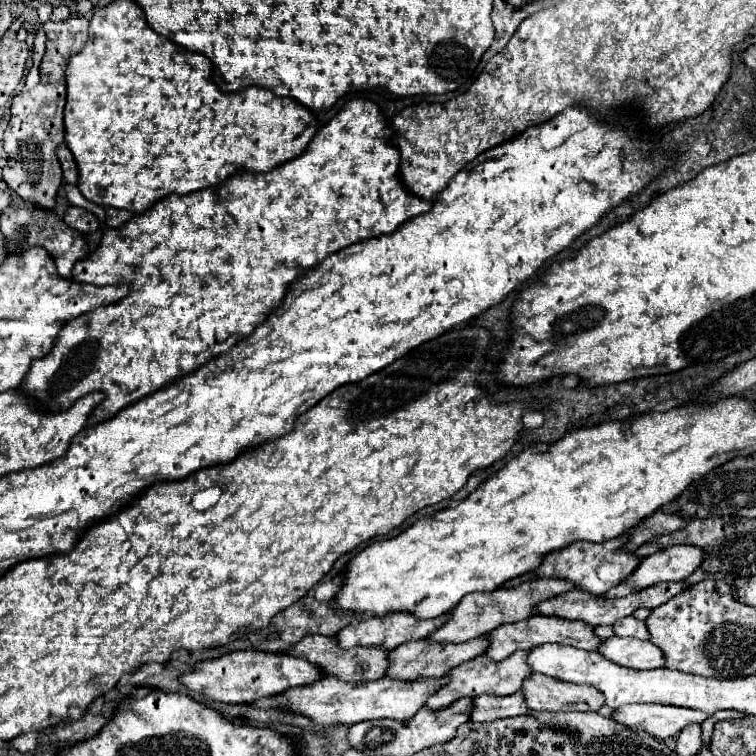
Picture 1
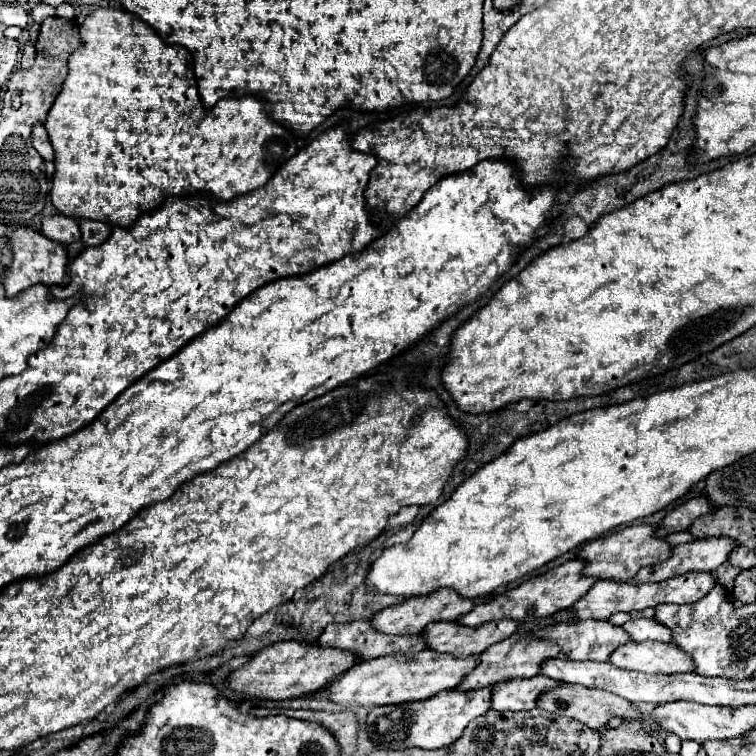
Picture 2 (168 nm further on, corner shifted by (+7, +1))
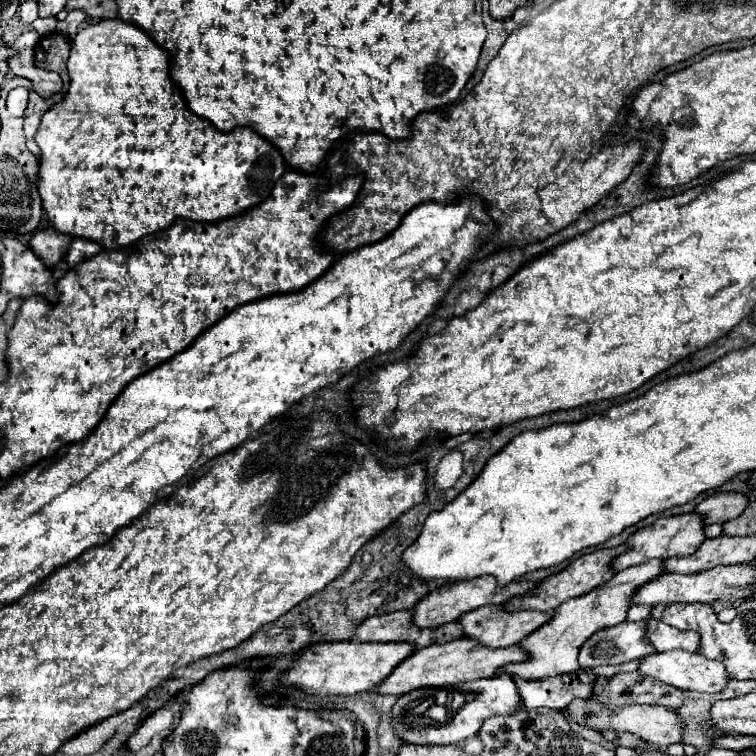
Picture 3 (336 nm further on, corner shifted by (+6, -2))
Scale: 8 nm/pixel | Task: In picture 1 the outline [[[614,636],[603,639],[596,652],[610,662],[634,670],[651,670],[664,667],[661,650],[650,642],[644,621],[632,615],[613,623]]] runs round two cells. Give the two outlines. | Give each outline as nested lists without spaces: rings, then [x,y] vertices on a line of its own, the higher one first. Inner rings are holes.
[[[632,615],[621,618],[612,625],[616,636],[638,638],[639,640],[650,639],[645,622],[637,620]]]
[[[611,636],[603,639],[596,652],[610,662],[634,670],[651,670],[664,667],[665,659],[661,650],[648,640]]]

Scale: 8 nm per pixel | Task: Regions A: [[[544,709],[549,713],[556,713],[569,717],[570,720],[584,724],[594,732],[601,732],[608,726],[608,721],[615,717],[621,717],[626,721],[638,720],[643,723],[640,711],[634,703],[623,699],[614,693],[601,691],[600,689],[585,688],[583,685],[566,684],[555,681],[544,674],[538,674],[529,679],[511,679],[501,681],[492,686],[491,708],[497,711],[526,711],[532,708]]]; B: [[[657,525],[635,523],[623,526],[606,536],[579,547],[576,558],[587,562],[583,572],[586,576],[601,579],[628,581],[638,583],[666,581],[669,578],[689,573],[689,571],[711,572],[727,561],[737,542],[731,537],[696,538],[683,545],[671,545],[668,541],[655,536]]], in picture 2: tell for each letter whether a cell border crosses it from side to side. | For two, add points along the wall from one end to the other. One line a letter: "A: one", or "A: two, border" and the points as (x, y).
A: two, border (561, 682), (555, 688), (545, 692), (537, 700), (537, 705)
B: two, border (675, 546), (667, 558), (651, 565), (643, 566), (630, 579)

